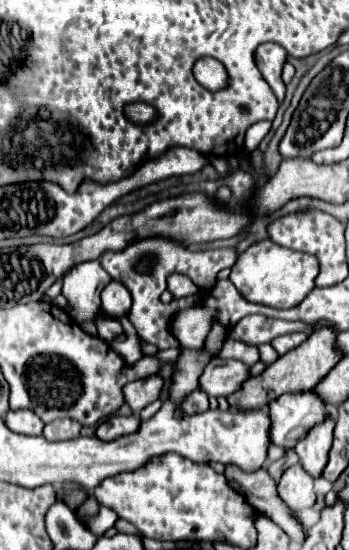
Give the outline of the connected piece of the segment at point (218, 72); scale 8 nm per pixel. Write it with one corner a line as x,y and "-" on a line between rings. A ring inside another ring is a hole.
205,57
196,61
193,74
198,83
210,90
222,90
228,84
225,67
216,59

